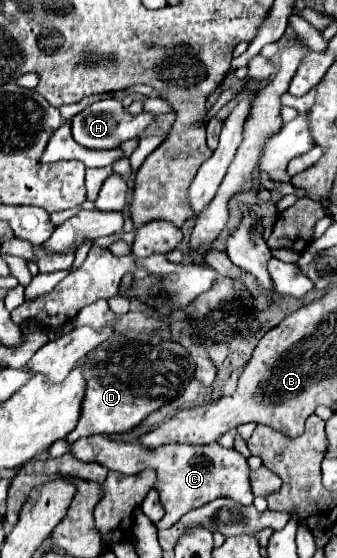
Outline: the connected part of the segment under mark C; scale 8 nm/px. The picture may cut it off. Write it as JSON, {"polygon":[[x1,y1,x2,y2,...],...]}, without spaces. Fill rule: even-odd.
{"polygon":[[92,435,70,443,70,453,80,461,104,463,104,467,108,467,110,471,118,471,124,475,136,475,136,471,154,469,156,491,160,493,160,501,166,509,164,519,156,523,158,529,172,527,186,511,202,507,218,497,228,497,242,505,252,505,254,501,246,459,236,449,228,449,218,443,210,445,168,443,164,447,158,447,156,451,144,451,138,443,122,443,112,441,104,435]]}

